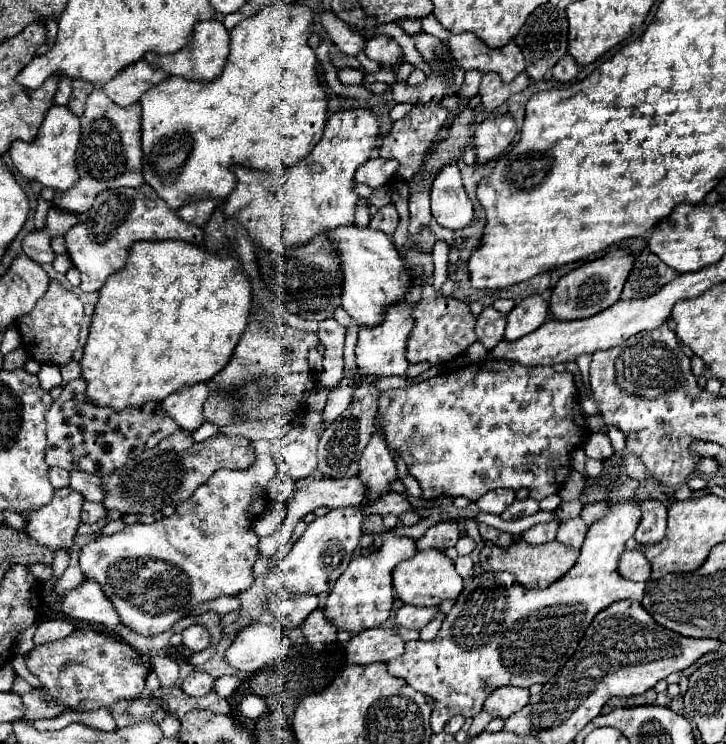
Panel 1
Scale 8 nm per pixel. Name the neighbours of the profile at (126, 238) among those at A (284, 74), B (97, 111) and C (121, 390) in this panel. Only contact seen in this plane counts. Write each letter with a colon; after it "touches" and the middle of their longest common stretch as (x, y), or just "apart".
A: touches (159, 197)
B: touches (111, 189)
C: touches (146, 240)

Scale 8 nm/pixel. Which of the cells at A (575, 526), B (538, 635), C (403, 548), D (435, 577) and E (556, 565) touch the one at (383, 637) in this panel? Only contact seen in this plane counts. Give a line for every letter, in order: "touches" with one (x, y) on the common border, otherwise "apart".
A: apart
B: touches (397, 655)
C: touches (365, 629)
D: apart
E: apart

